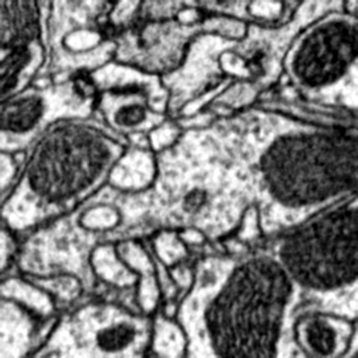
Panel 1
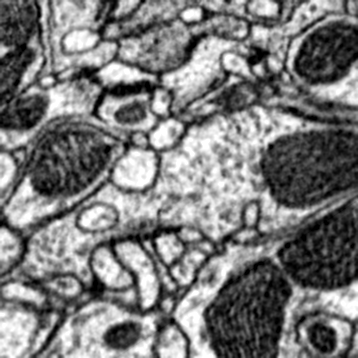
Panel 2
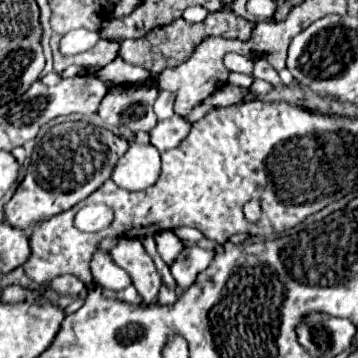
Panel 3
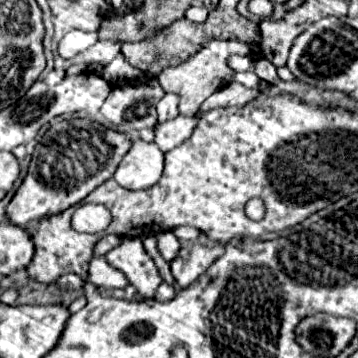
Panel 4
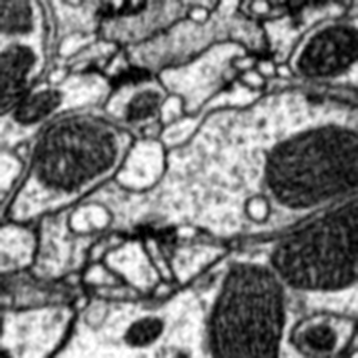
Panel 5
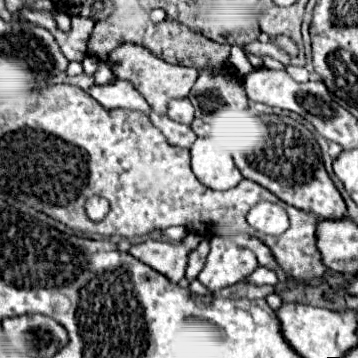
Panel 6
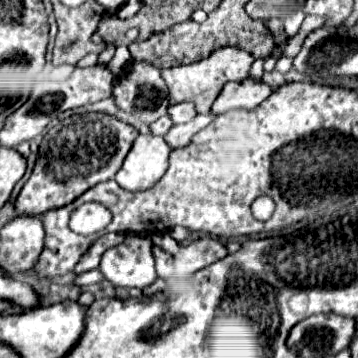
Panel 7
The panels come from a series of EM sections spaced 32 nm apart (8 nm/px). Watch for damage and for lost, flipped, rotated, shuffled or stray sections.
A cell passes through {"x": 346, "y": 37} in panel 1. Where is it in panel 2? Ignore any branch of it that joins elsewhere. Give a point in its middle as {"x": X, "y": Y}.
{"x": 334, "y": 62}

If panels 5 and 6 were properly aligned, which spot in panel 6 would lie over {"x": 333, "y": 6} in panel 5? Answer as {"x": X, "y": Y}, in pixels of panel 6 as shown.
{"x": 24, "y": 6}

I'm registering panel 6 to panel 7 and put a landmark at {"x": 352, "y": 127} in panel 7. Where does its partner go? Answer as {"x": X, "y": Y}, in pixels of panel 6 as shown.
{"x": 5, "y": 127}

